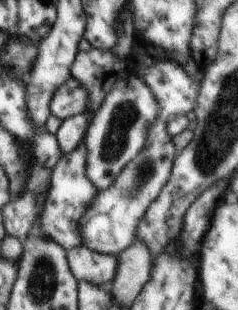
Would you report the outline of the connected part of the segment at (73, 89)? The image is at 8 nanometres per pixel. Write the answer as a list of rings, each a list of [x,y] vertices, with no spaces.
[[[72,76],[63,85],[60,85],[51,99],[51,113],[59,119],[67,119],[89,109],[89,93],[79,85]]]

